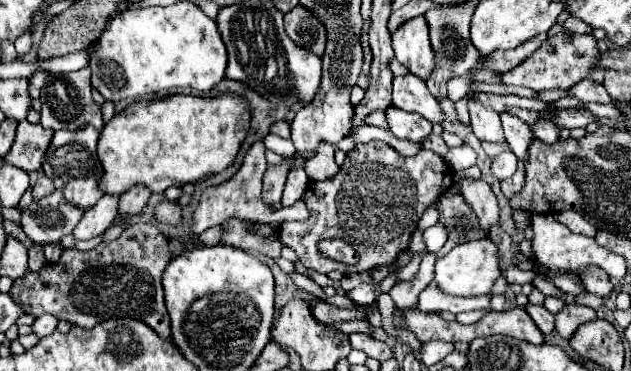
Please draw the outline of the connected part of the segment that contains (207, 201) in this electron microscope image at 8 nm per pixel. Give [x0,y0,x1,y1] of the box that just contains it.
[193,141,310,235]

